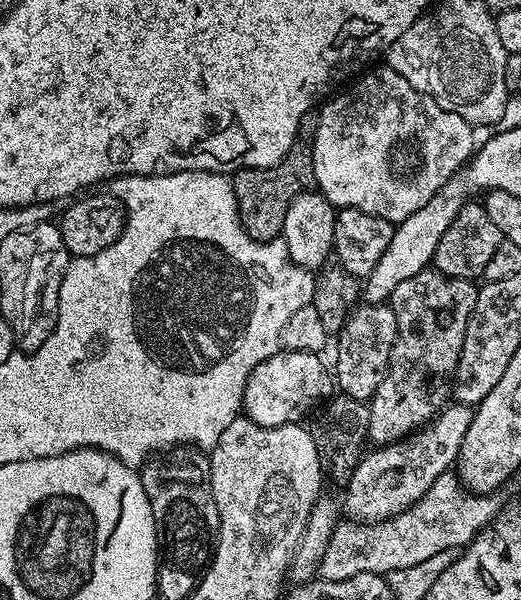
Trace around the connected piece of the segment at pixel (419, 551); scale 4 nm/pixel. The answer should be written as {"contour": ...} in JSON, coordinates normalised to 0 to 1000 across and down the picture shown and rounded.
{"contour":[[[862,785],[845,792],[800,838],[747,865],[712,875],[653,867],[631,898],[631,912],[624,912],[624,925],[616,925],[610,960],[622,968],[653,968],[695,955],[741,958],[770,952],[770,945],[793,945],[793,938],[816,938],[816,932],[846,918],[893,912],[956,858],[962,837],[954,830],[902,820],[879,793]]]}

